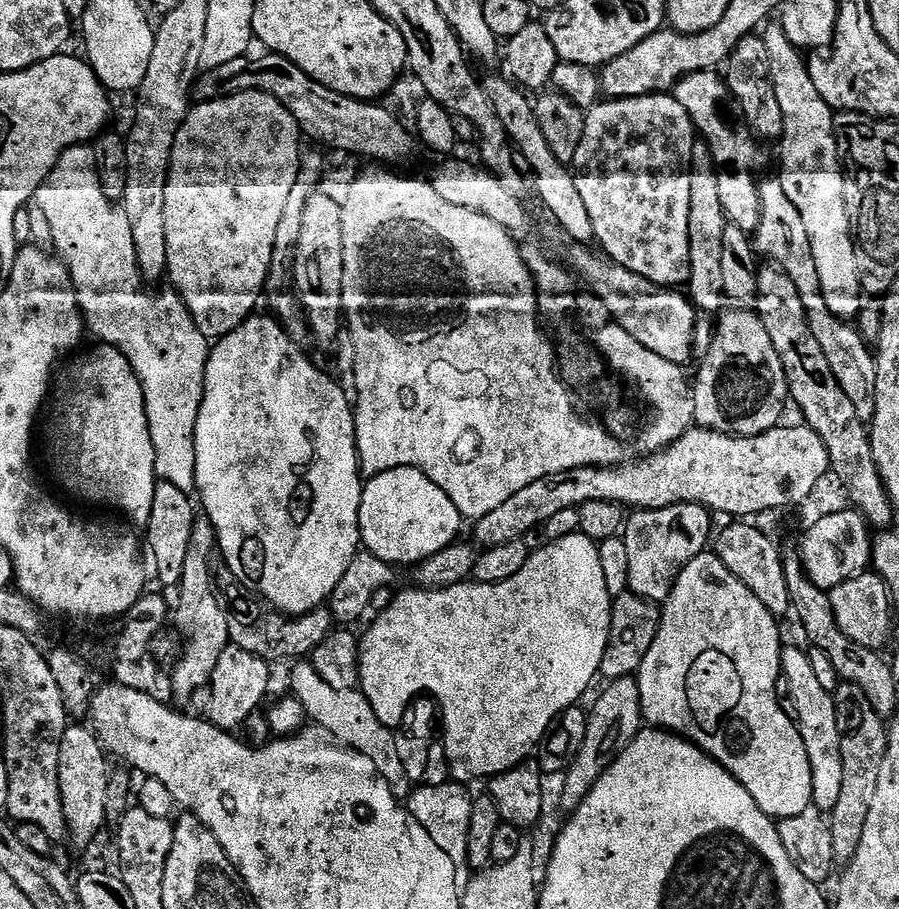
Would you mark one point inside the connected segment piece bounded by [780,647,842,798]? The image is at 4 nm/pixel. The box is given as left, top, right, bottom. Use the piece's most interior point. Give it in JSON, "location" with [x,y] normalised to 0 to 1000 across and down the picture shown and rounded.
{"location":[913,802]}

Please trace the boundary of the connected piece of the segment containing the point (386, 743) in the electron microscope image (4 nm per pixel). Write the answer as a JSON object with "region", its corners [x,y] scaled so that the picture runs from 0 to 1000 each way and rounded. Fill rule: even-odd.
{"region":[[[329,728],[324,735],[324,765],[331,772],[336,772],[339,787],[352,791],[356,795],[353,798],[370,811],[410,832],[416,843],[420,843],[420,847],[429,856],[436,872],[442,878],[453,877],[459,870],[461,864],[452,851],[452,843],[447,843],[447,834],[443,834],[437,802],[428,799],[420,790],[420,785],[416,785],[414,774],[405,767],[404,760],[390,761],[387,757],[378,757],[387,755],[375,755],[363,750],[347,728]]]}

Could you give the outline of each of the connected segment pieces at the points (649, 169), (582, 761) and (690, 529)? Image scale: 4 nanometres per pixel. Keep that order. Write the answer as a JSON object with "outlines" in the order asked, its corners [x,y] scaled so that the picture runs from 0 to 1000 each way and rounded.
{"outlines":[[[[747,103],[700,106],[697,108],[681,108],[675,112],[664,112],[660,119],[653,120],[650,130],[650,146],[647,147],[647,156],[643,161],[643,169],[638,180],[640,184],[650,185],[650,189],[642,188],[640,195],[643,213],[647,213],[647,222],[652,222],[652,231],[656,235],[654,242],[659,246],[657,259],[663,260],[664,266],[669,268],[666,272],[670,274],[671,281],[675,282],[677,286],[685,287],[696,297],[719,306],[725,312],[761,315],[764,314],[768,306],[768,193],[764,188],[756,188],[763,185],[763,177],[770,171],[771,157],[771,134],[763,120],[753,112],[751,105]]],[[[692,741],[680,749],[676,758],[660,772],[654,783],[652,812],[647,812],[647,821],[641,833],[631,842],[627,858],[627,872],[623,876],[623,884],[631,891],[640,891],[652,878],[652,873],[661,865],[661,860],[672,849],[674,835],[690,826],[700,814],[707,813],[714,801],[712,782],[712,749],[706,743]]],[[[755,553],[734,560],[713,559],[704,562],[703,568],[697,569],[692,582],[692,592],[696,596],[696,605],[700,611],[701,627],[699,628],[700,650],[717,660],[737,662],[742,660],[747,648],[747,640],[755,634],[758,627],[772,613],[780,609],[789,600],[788,589],[793,589],[793,564],[780,554]]]]}

